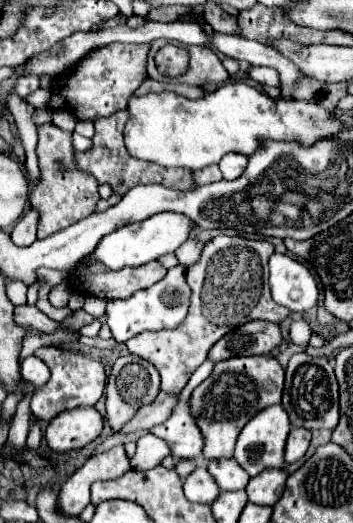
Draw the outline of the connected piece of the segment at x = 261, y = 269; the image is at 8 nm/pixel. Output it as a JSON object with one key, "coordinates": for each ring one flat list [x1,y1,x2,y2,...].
{"coordinates":[[216,236,204,244,200,260,186,268,186,278,192,288,188,318,174,330,144,332,126,342,126,348,146,358,156,366,162,378,164,392,180,392,192,372,204,362,208,350,230,330,250,320,282,322,288,308,276,304,268,288,268,258,274,246,264,240,248,240,244,248,234,246,234,236]]}

